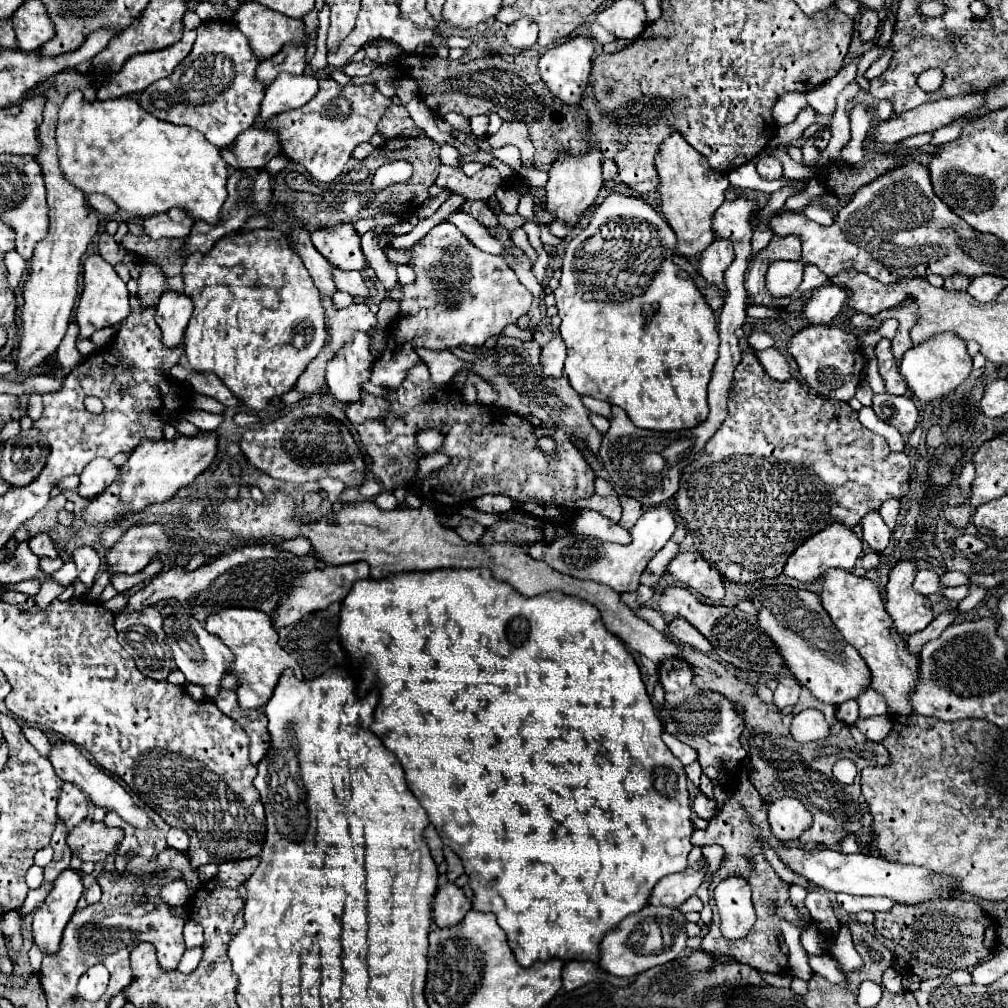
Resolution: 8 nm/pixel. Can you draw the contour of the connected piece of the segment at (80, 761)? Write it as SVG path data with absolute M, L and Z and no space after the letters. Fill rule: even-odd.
M54 742L52 754L50 754L50 762L54 766L54 772L64 782L72 782L78 788L82 788L90 796L90 800L94 802L96 808L104 808L106 812L116 812L124 822L128 822L130 826L134 826L138 830L150 830L150 826L154 824L152 818L148 818L146 812L140 806L136 806L136 802L130 798L130 794L110 774L98 770L72 742Z

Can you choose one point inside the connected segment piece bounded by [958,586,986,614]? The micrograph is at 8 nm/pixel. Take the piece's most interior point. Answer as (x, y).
(976, 594)

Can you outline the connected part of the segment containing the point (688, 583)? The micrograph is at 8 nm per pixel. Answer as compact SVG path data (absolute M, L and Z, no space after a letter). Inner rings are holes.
M680 552L666 568L666 572L682 586L710 598L712 602L724 598L722 576L698 552Z

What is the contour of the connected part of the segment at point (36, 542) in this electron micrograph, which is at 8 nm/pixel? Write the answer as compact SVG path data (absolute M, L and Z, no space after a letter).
M46 532L34 534L34 536L28 540L28 546L30 546L30 550L32 550L36 556L40 556L40 558L44 558L44 556L56 558L56 556L58 556L58 550L54 548L52 538L50 538Z

